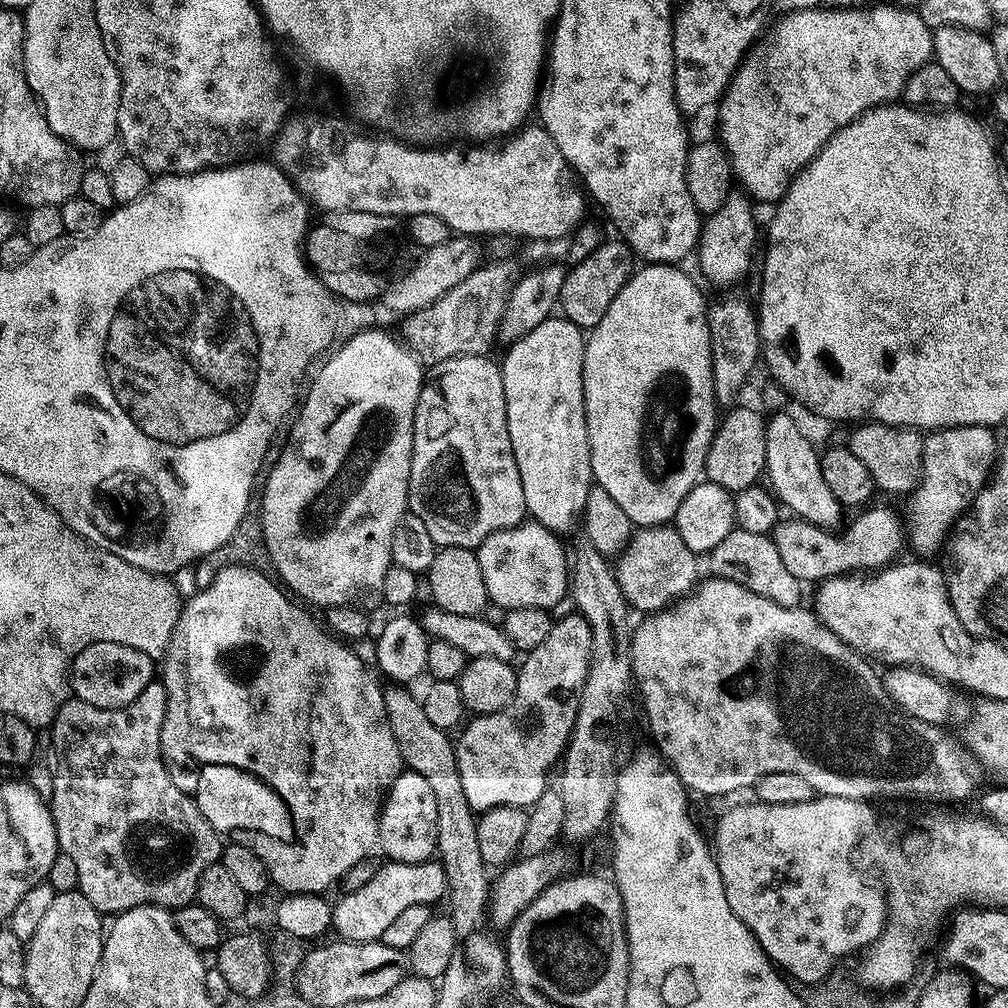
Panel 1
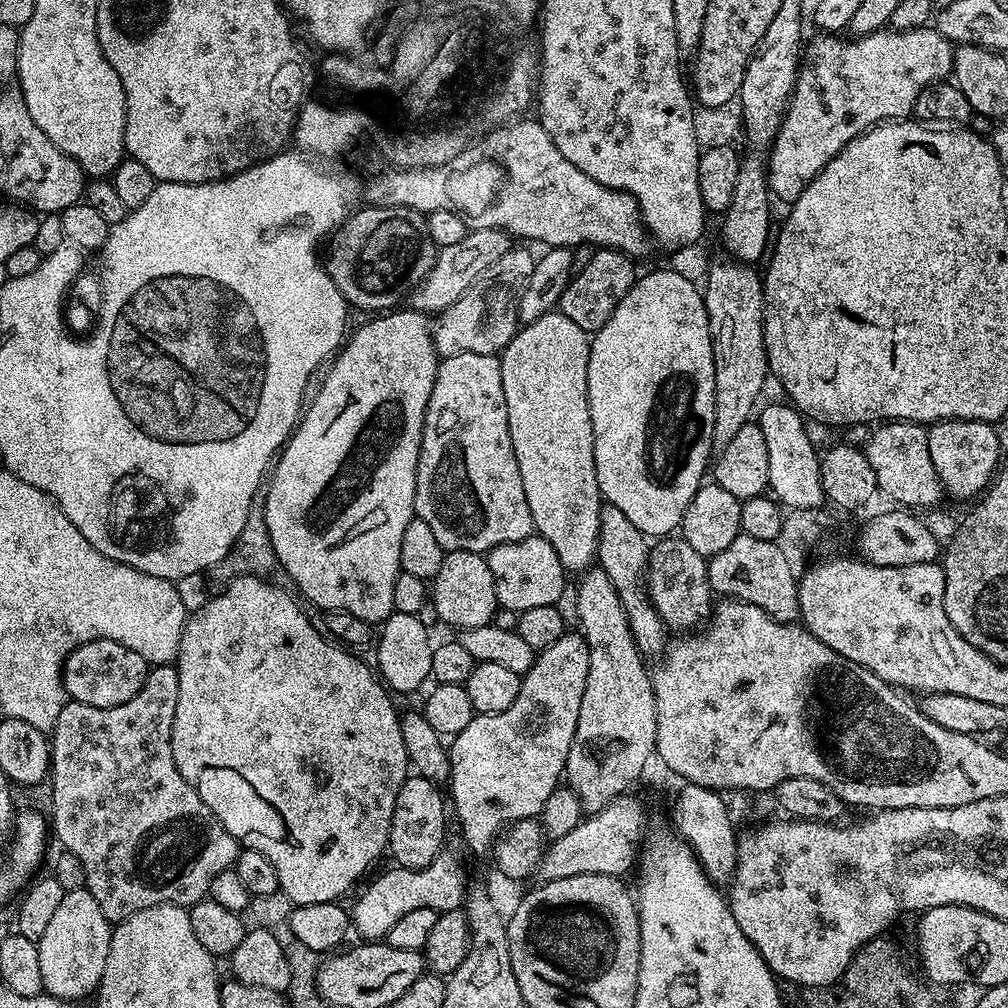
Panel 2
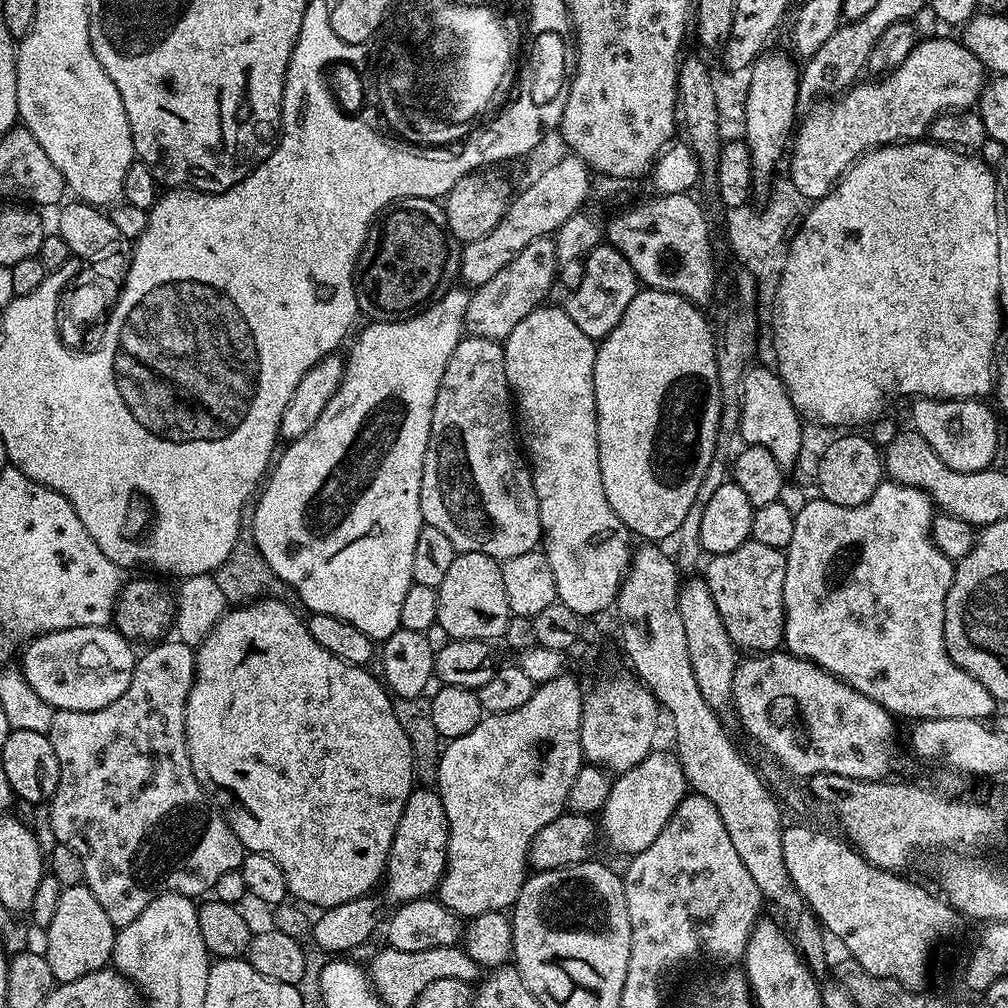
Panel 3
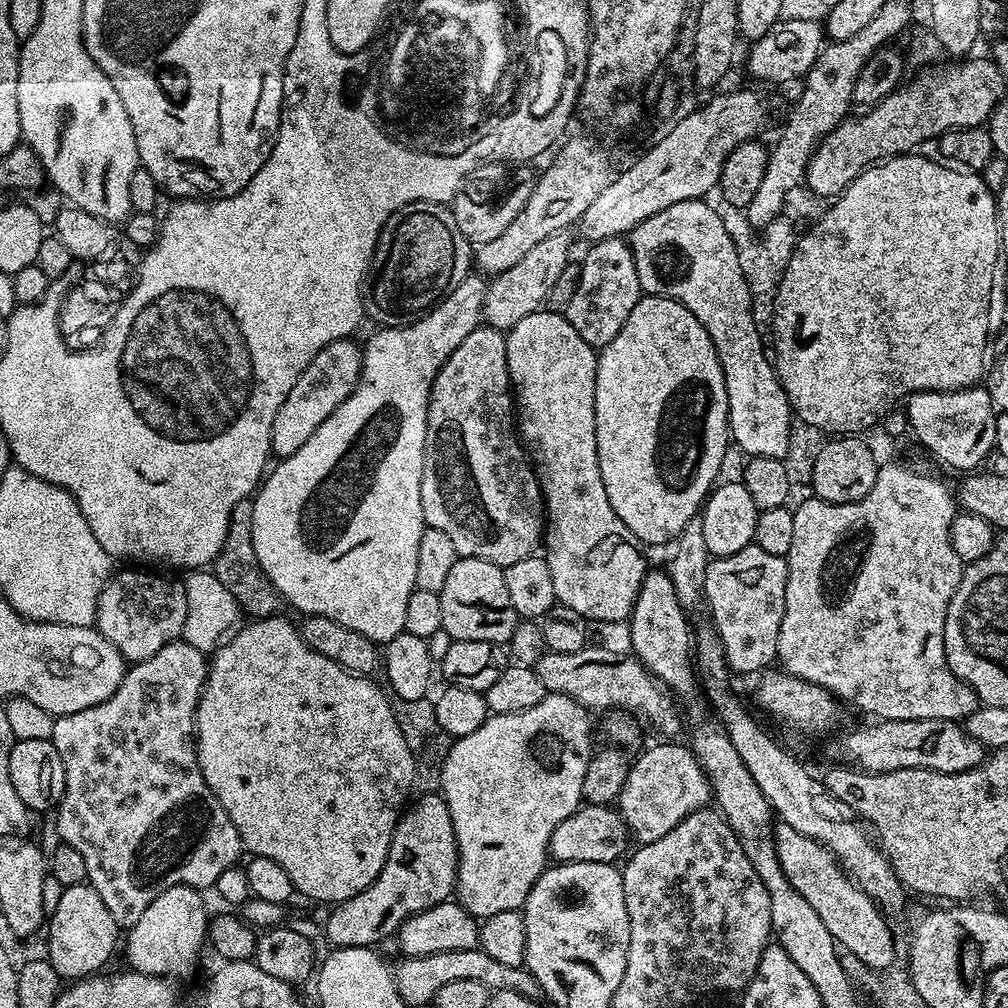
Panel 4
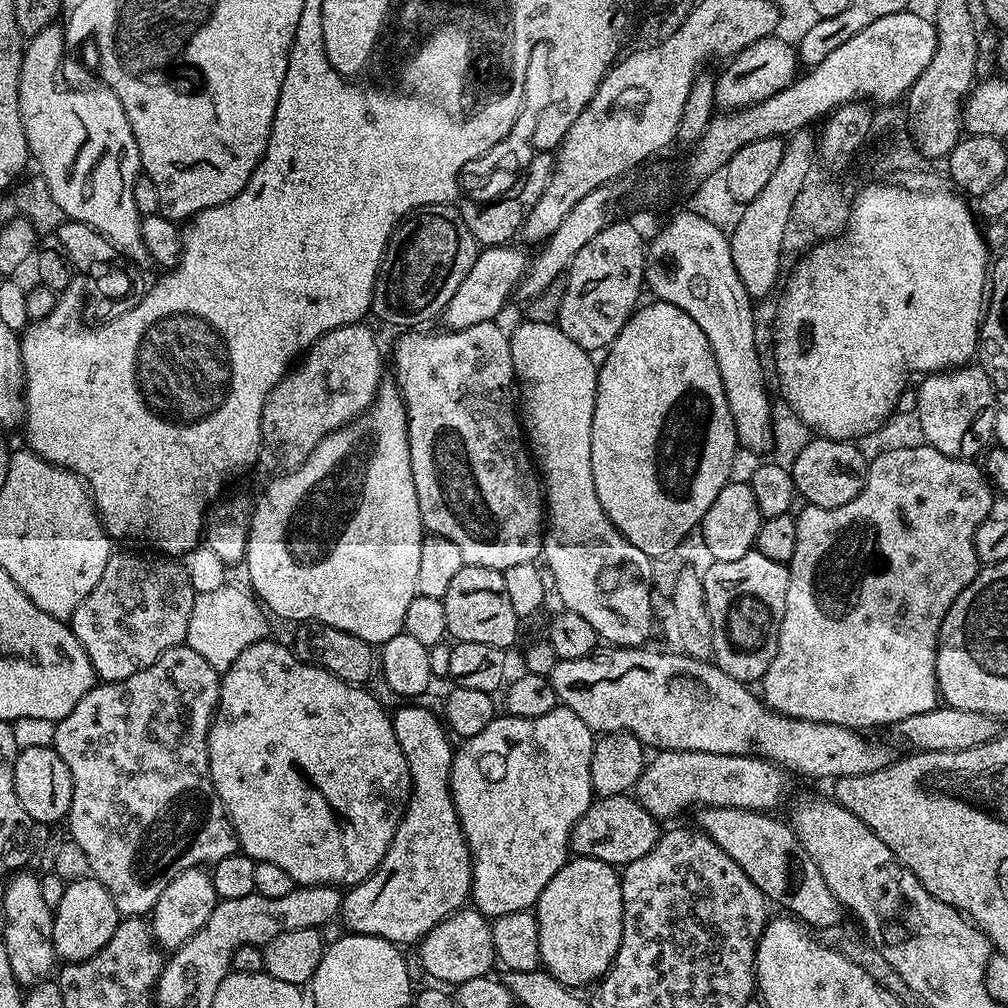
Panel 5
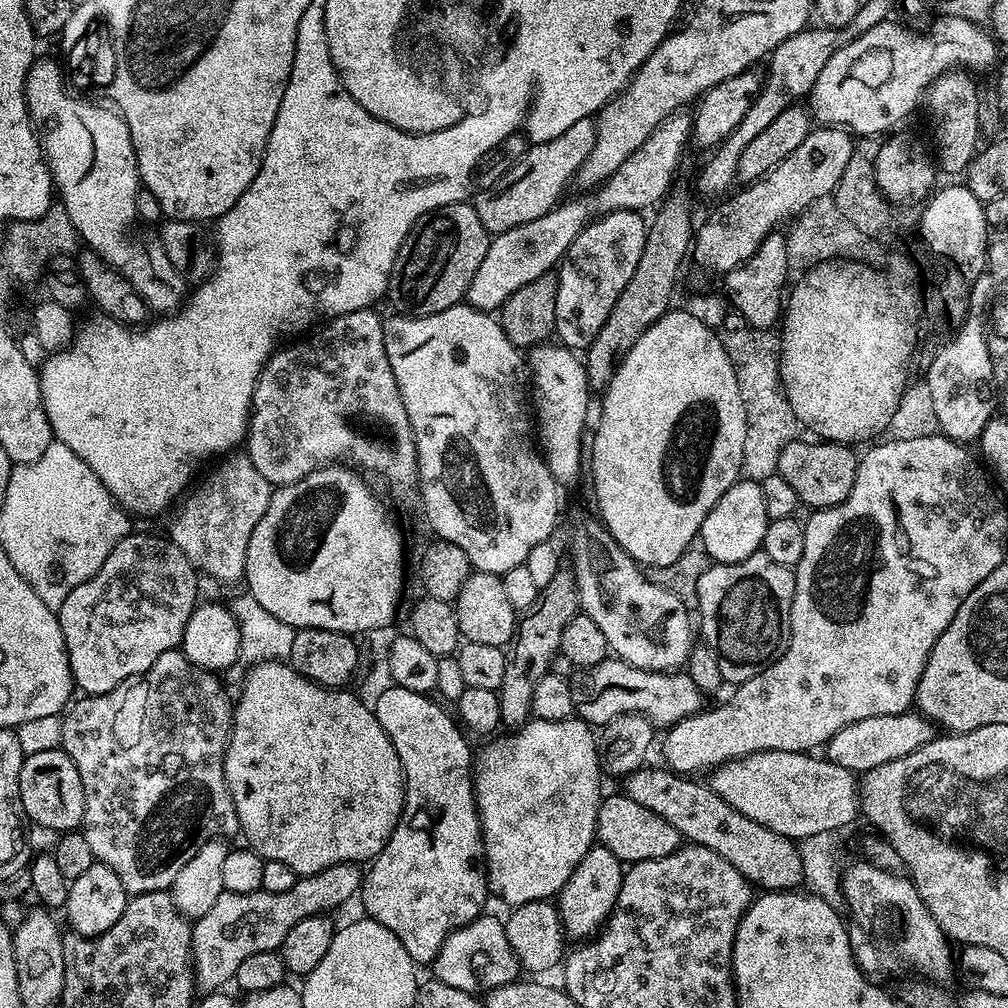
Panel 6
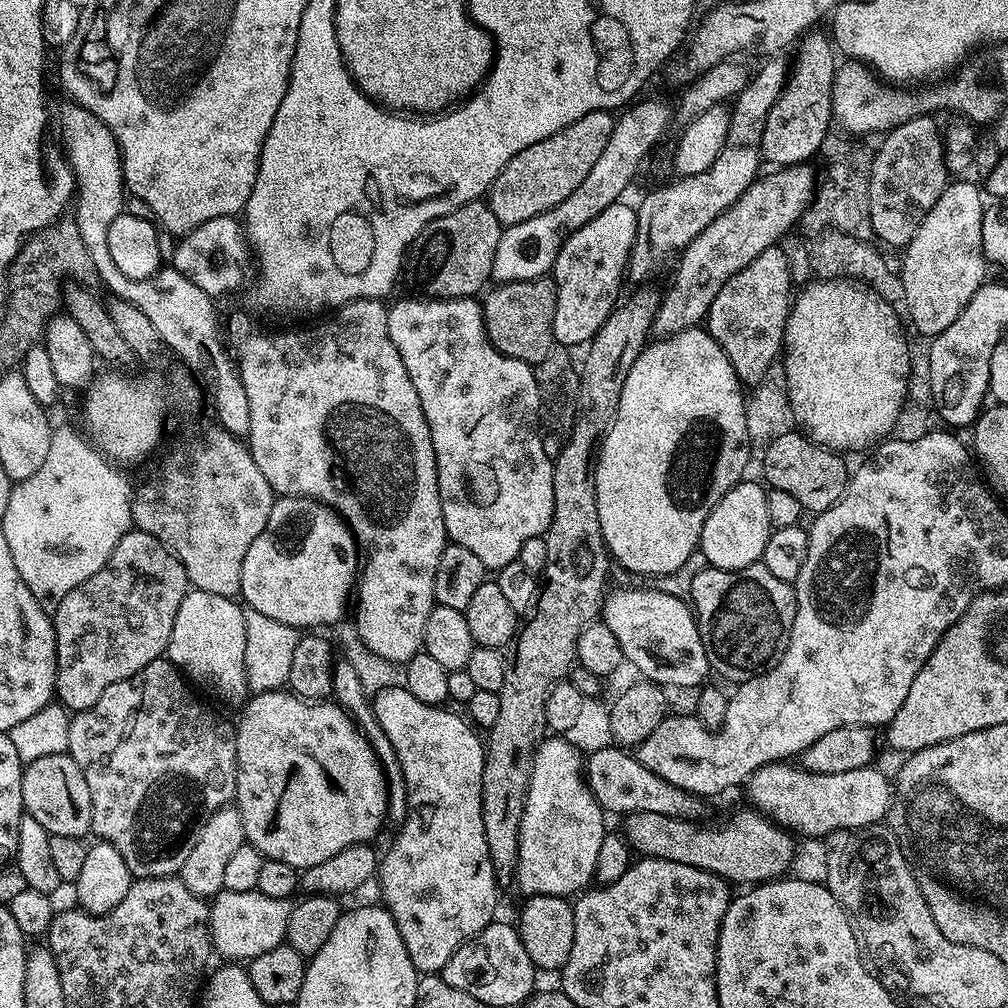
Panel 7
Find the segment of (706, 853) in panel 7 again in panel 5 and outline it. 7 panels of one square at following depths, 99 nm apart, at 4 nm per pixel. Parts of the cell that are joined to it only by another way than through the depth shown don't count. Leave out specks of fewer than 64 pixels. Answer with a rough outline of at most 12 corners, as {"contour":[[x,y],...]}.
{"contour":[[631,795],[593,799],[573,826],[576,856],[623,866],[662,835]]}

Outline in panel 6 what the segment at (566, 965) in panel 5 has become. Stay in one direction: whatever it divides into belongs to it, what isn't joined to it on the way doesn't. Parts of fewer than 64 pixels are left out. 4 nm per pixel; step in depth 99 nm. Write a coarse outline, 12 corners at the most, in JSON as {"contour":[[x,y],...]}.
{"contour":[[593,846],[558,894],[569,937],[592,938],[616,909],[625,865]]}

